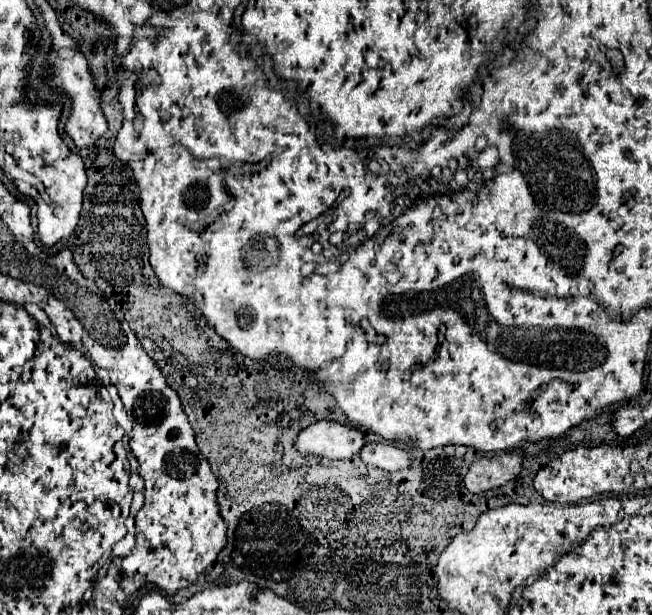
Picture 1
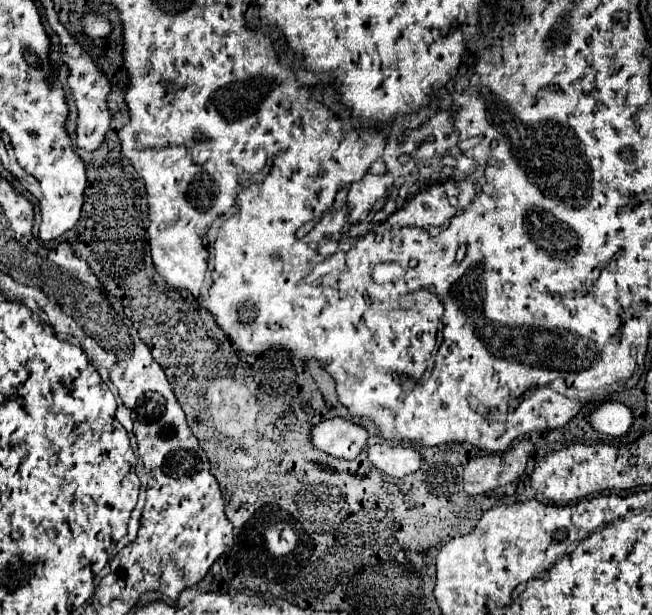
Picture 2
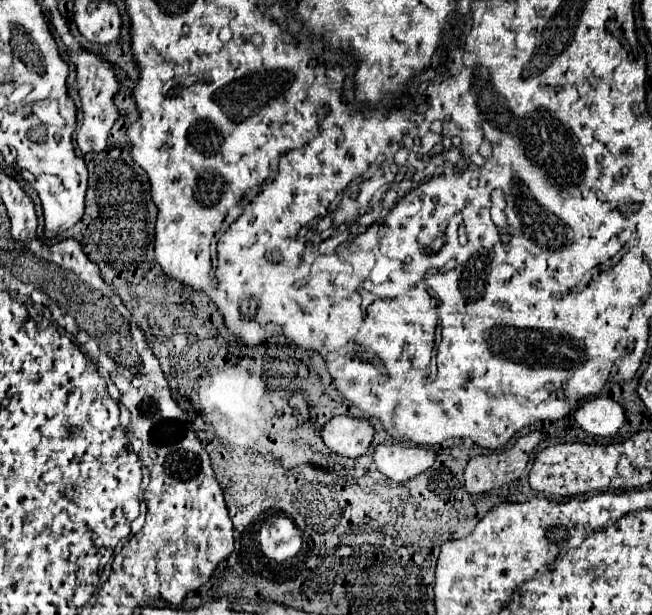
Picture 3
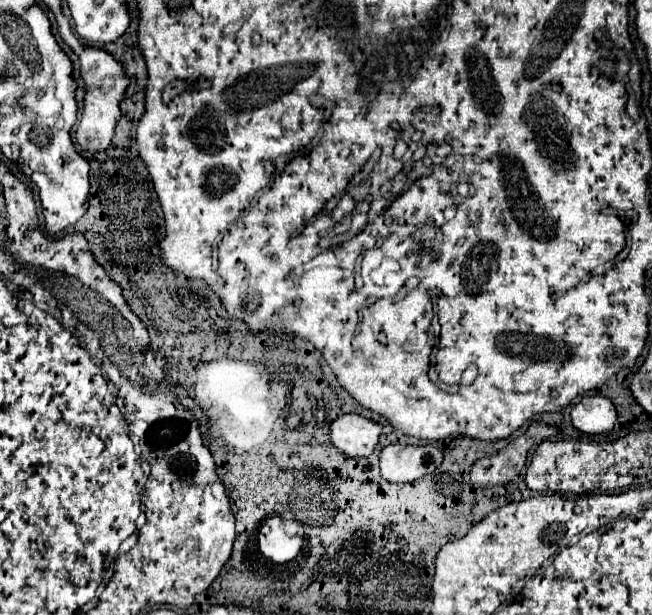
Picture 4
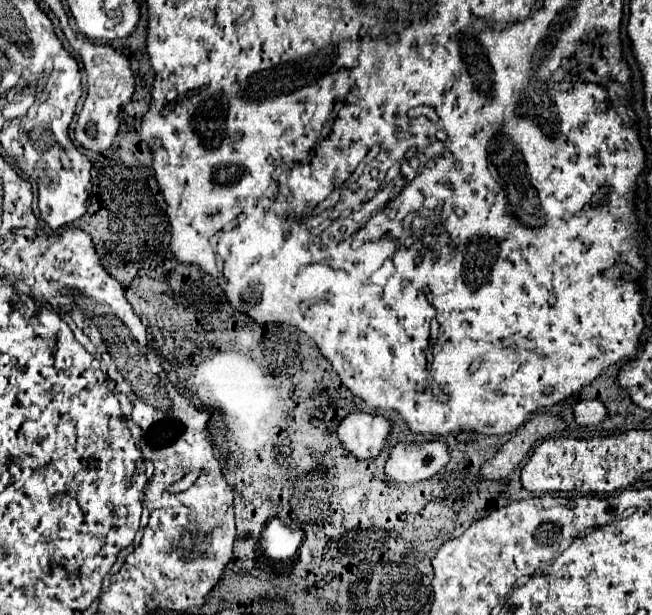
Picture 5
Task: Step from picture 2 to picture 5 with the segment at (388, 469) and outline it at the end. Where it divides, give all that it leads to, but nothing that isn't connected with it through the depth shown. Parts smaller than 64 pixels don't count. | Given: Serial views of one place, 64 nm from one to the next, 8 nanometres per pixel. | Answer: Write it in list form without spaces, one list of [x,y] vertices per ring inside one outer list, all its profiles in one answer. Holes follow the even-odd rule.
[[[444,440],[400,442],[386,462],[386,476],[398,484],[414,484],[432,478],[450,462]]]

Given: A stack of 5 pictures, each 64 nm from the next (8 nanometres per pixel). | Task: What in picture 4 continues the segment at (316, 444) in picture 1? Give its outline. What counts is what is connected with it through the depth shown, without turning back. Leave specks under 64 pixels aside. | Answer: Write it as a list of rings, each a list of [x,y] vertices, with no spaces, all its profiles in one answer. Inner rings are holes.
[[[344,414],[330,426],[330,438],[338,450],[352,458],[370,456],[380,440],[382,426],[372,418],[358,414]]]

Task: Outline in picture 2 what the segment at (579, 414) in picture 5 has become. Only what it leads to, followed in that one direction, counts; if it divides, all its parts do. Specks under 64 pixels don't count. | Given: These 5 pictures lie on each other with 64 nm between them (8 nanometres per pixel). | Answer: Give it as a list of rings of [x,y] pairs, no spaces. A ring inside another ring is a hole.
[[[608,400],[608,402],[592,408],[590,414],[586,416],[586,420],[588,420],[590,428],[600,434],[622,436],[628,432],[630,424],[632,424],[632,412],[626,406]]]

